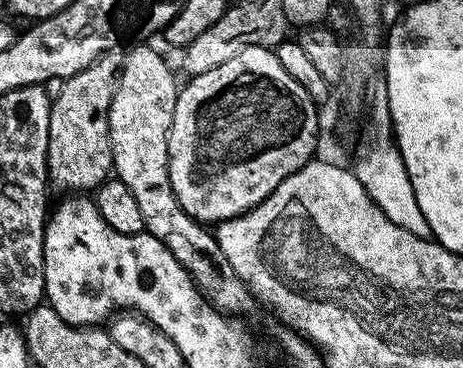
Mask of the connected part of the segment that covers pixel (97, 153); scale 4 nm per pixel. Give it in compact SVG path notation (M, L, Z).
M118 48L103 53L85 71L66 78L61 95L51 102L49 111L47 176L50 184L67 191L94 191L112 176L111 144L107 115L119 74L123 72L124 54Z

